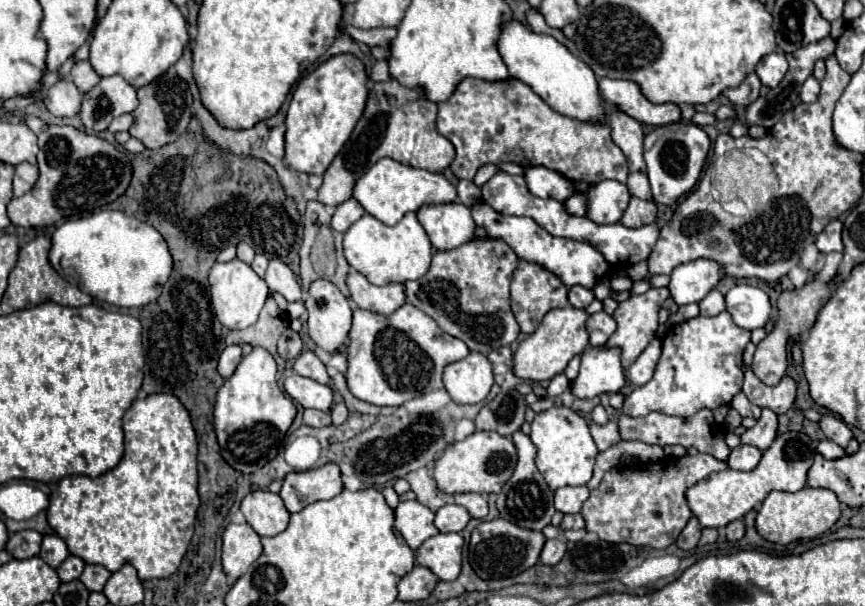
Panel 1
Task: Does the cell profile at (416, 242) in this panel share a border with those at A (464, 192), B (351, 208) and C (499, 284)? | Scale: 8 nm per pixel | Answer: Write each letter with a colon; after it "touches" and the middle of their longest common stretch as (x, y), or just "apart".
A: apart
B: touches (354, 222)
C: touches (425, 273)

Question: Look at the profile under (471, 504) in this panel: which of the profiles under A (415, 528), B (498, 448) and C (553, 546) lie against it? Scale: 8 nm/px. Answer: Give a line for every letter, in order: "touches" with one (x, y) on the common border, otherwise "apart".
A: apart
B: touches (468, 492)
C: apart

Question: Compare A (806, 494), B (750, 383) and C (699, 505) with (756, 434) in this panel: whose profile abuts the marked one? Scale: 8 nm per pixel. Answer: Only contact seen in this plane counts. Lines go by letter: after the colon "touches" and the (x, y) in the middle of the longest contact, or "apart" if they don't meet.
A: apart
B: touches (770, 409)
C: touches (770, 444)

